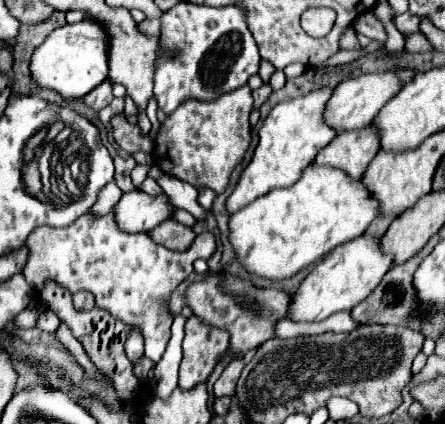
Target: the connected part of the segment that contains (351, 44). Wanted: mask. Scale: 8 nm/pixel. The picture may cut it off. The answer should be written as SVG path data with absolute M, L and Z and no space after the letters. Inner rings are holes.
M349 25L347 31L343 31L343 37L339 41L339 49L359 49L359 41L357 41L353 25Z

